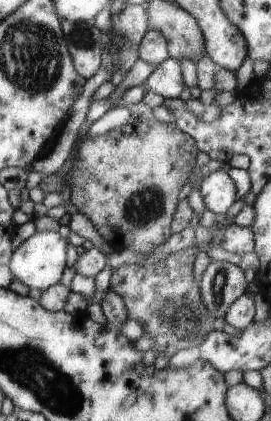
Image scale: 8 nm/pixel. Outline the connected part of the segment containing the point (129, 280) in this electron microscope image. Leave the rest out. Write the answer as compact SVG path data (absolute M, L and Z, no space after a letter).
M195 248L180 250L151 266L123 264L112 272L109 289L123 297L130 319L148 327L146 335L150 334L154 340L152 350L157 353L168 351L174 355L177 351L200 345L212 330L222 327L222 321L216 323L205 303L200 303L201 289L192 277Z

